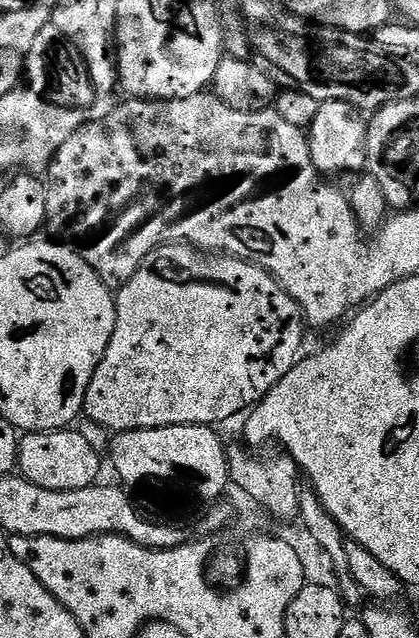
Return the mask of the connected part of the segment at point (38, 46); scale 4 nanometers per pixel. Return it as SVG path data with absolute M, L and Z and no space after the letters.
M53 23L44 27L40 35L32 42L32 51L28 51L28 59L24 70L24 81L36 95L42 96L48 103L59 104L66 108L91 108L96 100L92 87L92 79L88 75L88 67L80 55L80 51Z

